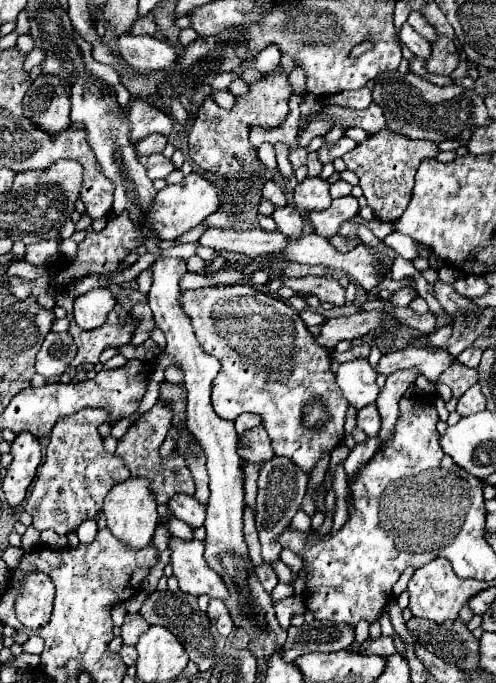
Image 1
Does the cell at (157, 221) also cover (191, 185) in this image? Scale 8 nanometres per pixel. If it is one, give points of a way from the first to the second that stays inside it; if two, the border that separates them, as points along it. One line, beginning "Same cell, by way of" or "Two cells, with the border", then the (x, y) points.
Same cell, by way of (175, 199)

